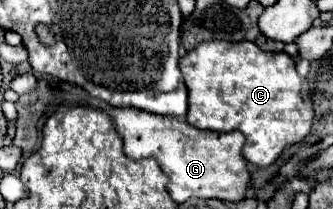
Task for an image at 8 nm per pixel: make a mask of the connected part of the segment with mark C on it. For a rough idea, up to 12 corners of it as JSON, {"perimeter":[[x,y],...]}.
{"perimeter":[[207,41],[181,57],[187,123],[241,131],[273,165],[313,125],[285,51]]}

